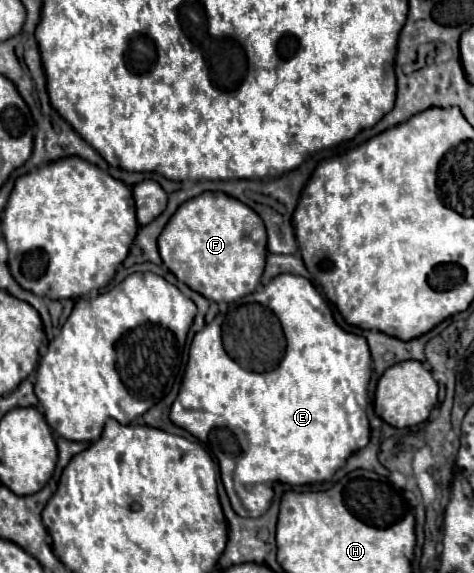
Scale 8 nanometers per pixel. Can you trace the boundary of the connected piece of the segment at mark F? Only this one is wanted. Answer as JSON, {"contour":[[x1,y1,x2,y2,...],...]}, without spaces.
{"contour":[[204,192,184,202,158,238,164,264,210,302,234,302,254,292,266,266,266,228,260,216,222,192]]}

